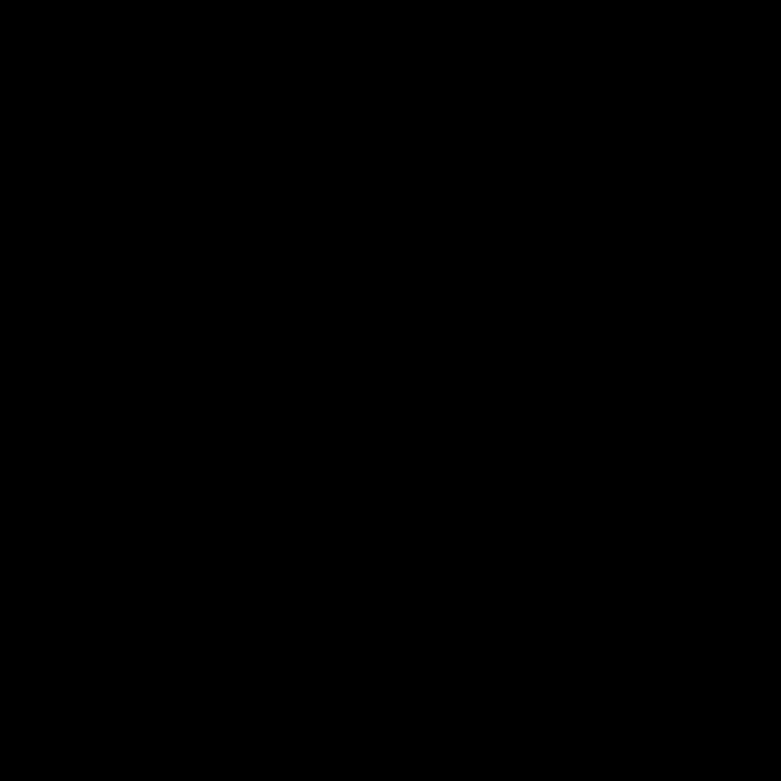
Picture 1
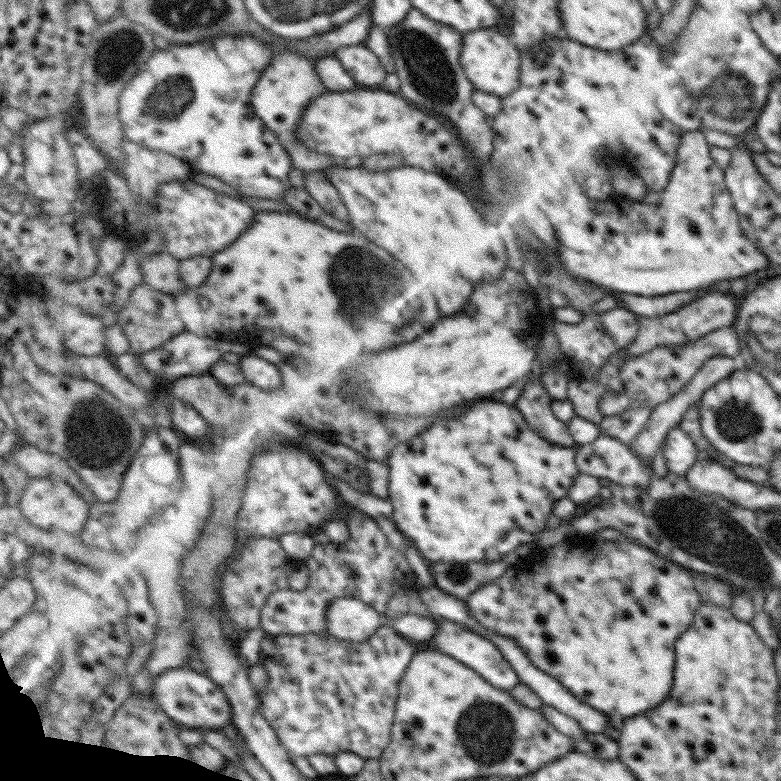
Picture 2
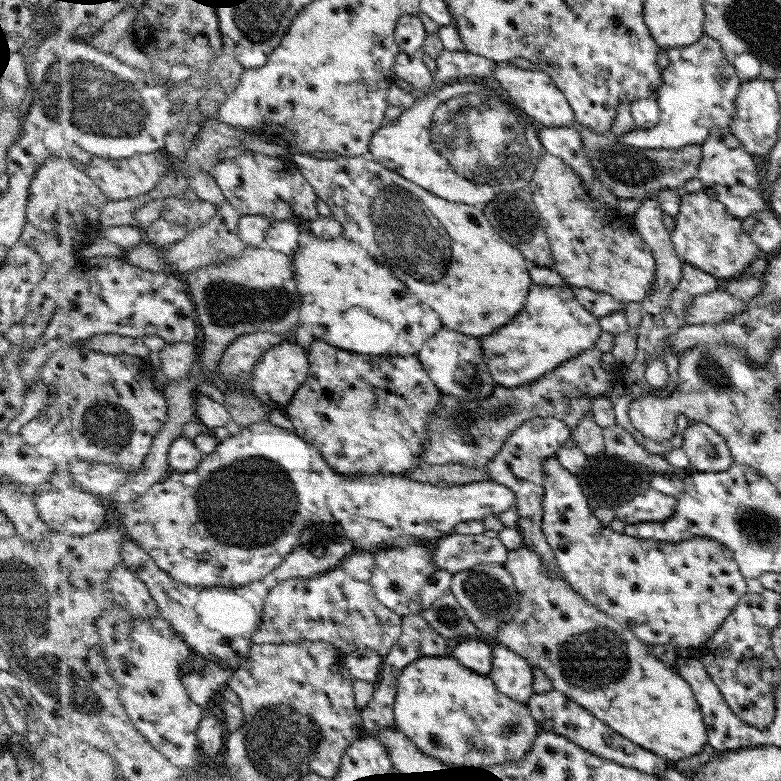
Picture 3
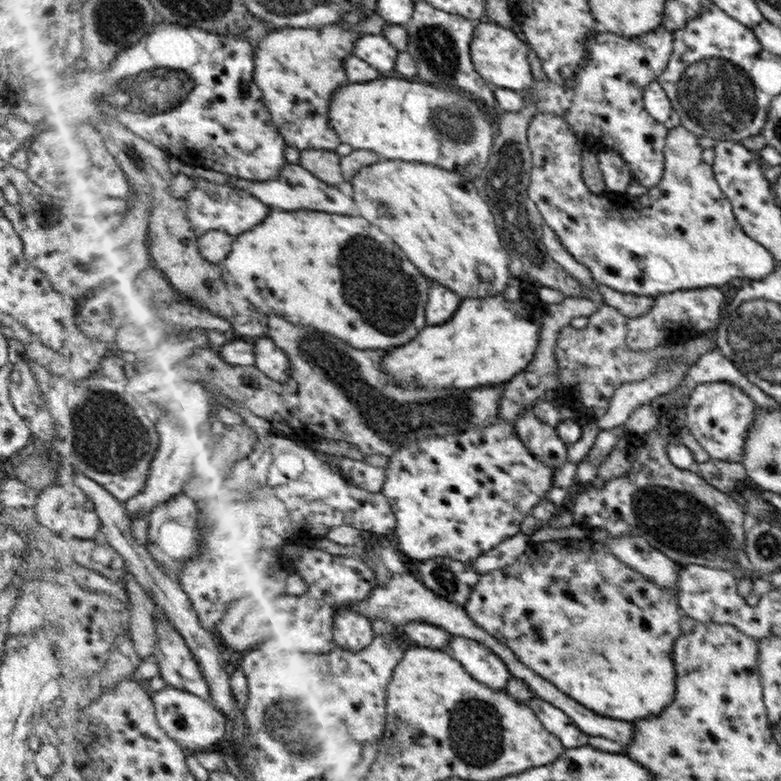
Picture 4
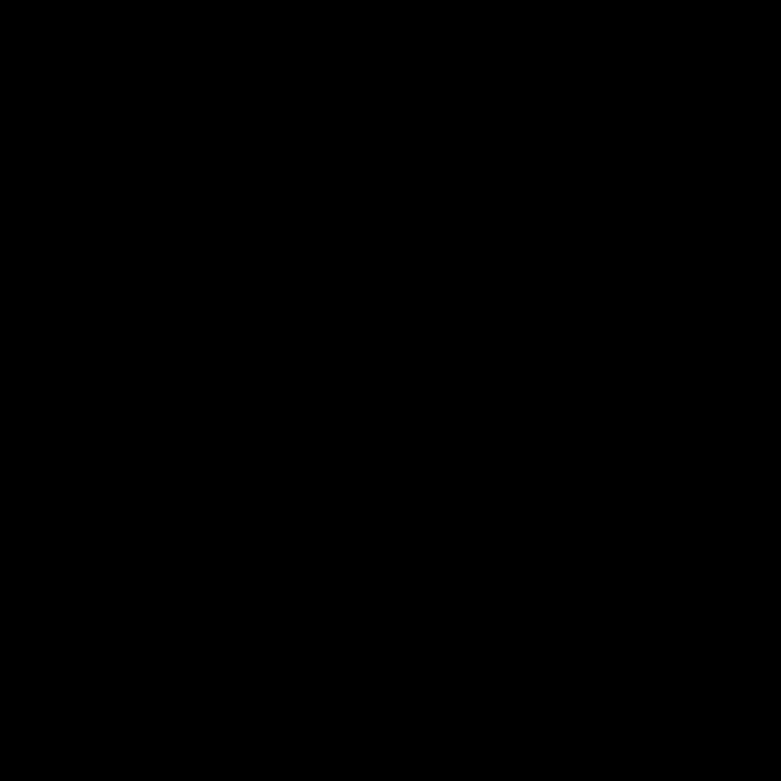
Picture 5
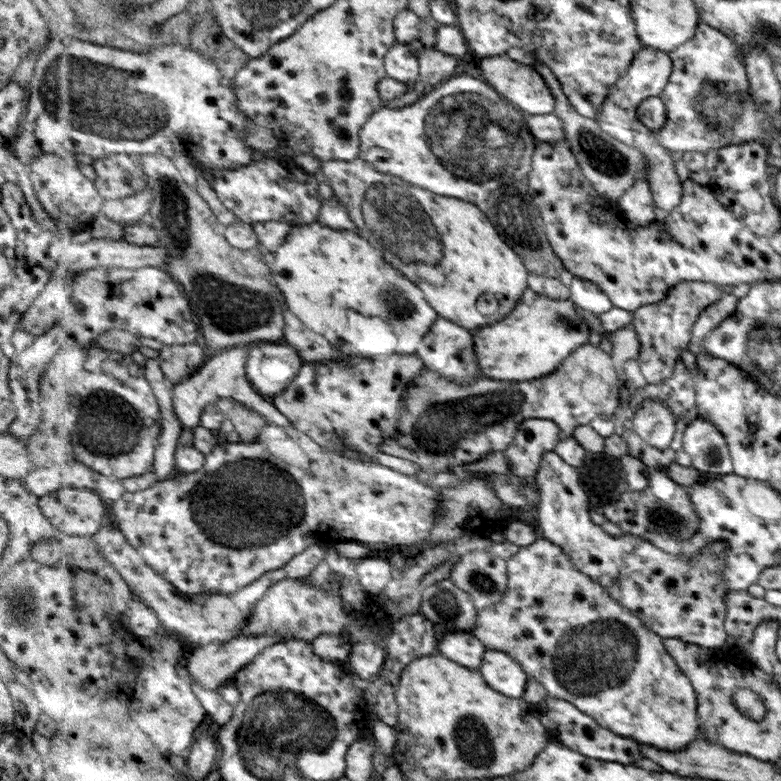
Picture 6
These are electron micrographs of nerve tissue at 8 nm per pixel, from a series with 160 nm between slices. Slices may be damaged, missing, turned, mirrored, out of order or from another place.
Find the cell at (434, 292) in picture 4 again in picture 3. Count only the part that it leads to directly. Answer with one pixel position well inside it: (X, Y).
(457, 363)

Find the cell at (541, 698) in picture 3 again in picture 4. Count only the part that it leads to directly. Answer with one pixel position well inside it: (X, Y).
(553, 718)

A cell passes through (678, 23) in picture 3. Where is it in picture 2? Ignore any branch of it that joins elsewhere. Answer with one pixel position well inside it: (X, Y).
(599, 12)

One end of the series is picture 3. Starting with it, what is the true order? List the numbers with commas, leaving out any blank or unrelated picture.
3, 6, 4, 2

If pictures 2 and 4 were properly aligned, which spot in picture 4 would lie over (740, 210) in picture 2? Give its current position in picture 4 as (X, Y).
(729, 208)

